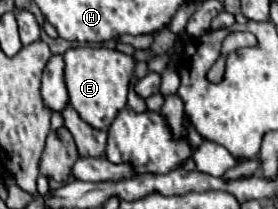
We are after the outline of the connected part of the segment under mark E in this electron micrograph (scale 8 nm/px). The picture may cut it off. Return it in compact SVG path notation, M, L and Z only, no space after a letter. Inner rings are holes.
M75 47L69 49L65 55L65 85L69 91L69 103L75 107L79 117L91 127L105 131L119 109L127 105L127 91L133 77L135 61L133 57L119 53L115 49L93 49L93 47Z

